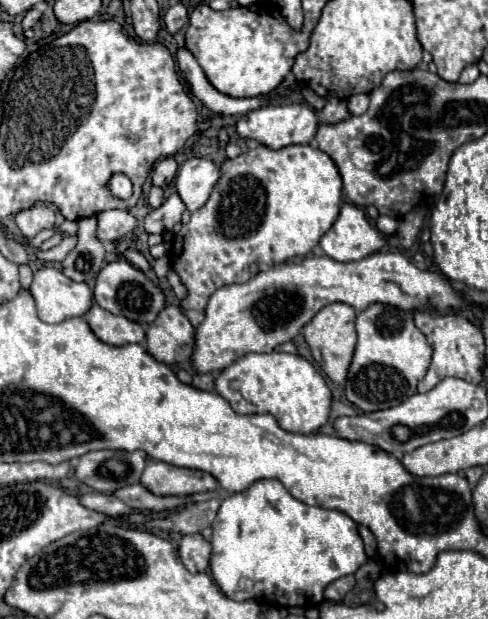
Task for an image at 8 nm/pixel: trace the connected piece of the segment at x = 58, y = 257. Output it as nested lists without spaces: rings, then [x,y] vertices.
[[[68,236],[64,238],[56,248],[50,248],[50,250],[38,250],[36,252],[36,258],[38,260],[46,260],[46,262],[62,262],[64,256],[76,246],[76,236]]]

